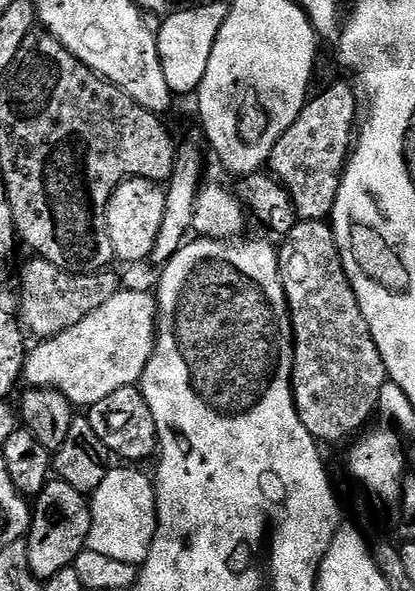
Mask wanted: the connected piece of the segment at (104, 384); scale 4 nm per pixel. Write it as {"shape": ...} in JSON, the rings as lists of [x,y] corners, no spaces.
{"shape":[[[121,288],[98,311],[90,311],[82,323],[74,323],[66,331],[36,343],[28,349],[28,358],[24,361],[22,377],[31,388],[56,389],[73,406],[91,407],[94,403],[102,403],[106,395],[114,395],[127,385],[135,386],[144,374],[146,363],[156,345],[156,299],[151,292],[139,293],[136,289]]]}

